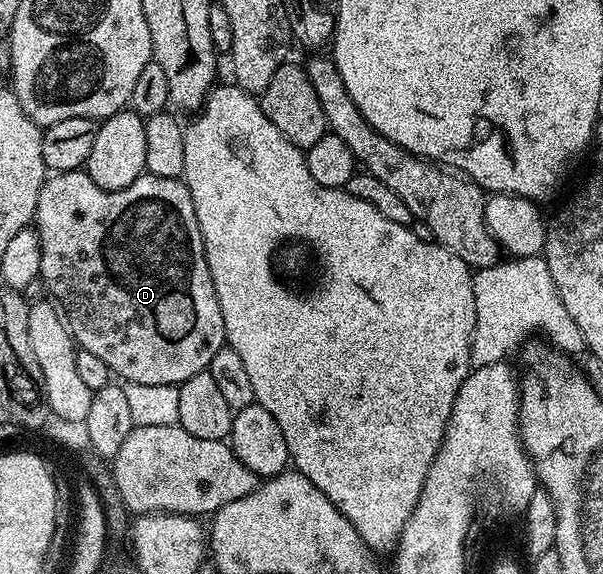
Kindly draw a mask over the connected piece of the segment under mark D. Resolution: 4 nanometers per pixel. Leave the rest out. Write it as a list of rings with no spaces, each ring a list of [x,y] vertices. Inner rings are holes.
[[[86,170],[61,171],[44,178],[39,196],[35,198],[33,223],[34,227],[36,226],[34,234],[39,240],[41,249],[41,269],[39,270],[41,283],[47,286],[48,293],[52,295],[48,296],[61,304],[76,344],[82,350],[93,353],[93,357],[101,357],[101,361],[105,361],[110,368],[112,376],[119,378],[120,375],[120,380],[137,385],[173,386],[184,383],[189,377],[210,368],[213,357],[225,345],[223,318],[213,285],[213,277],[209,273],[209,265],[205,257],[205,245],[201,237],[193,197],[182,178],[144,173],[137,181],[133,181],[133,185],[125,189],[106,191],[101,189],[101,185],[97,185],[97,181],[93,181],[93,177],[87,175]]]

